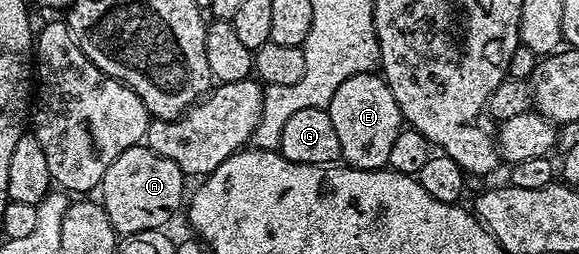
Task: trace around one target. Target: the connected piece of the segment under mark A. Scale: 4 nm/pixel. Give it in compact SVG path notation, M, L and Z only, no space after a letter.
M145 146L129 148L124 150L124 154L120 154L120 158L116 158L116 162L112 162L112 166L108 166L100 185L100 193L102 192L100 203L108 214L115 232L123 237L134 236L137 232L162 230L167 227L165 224L177 214L178 207L181 204L183 207L182 183L184 183L182 171L180 166L176 166L176 162L172 162L172 158L160 158L160 154Z

